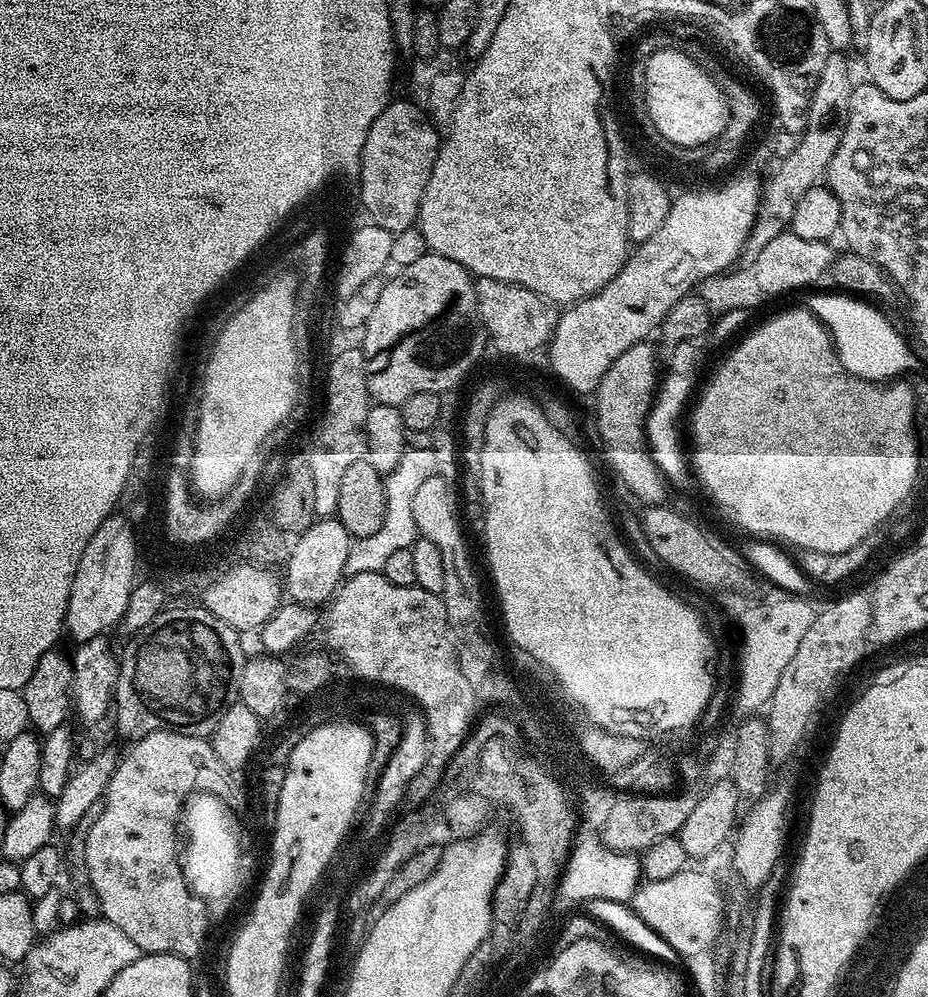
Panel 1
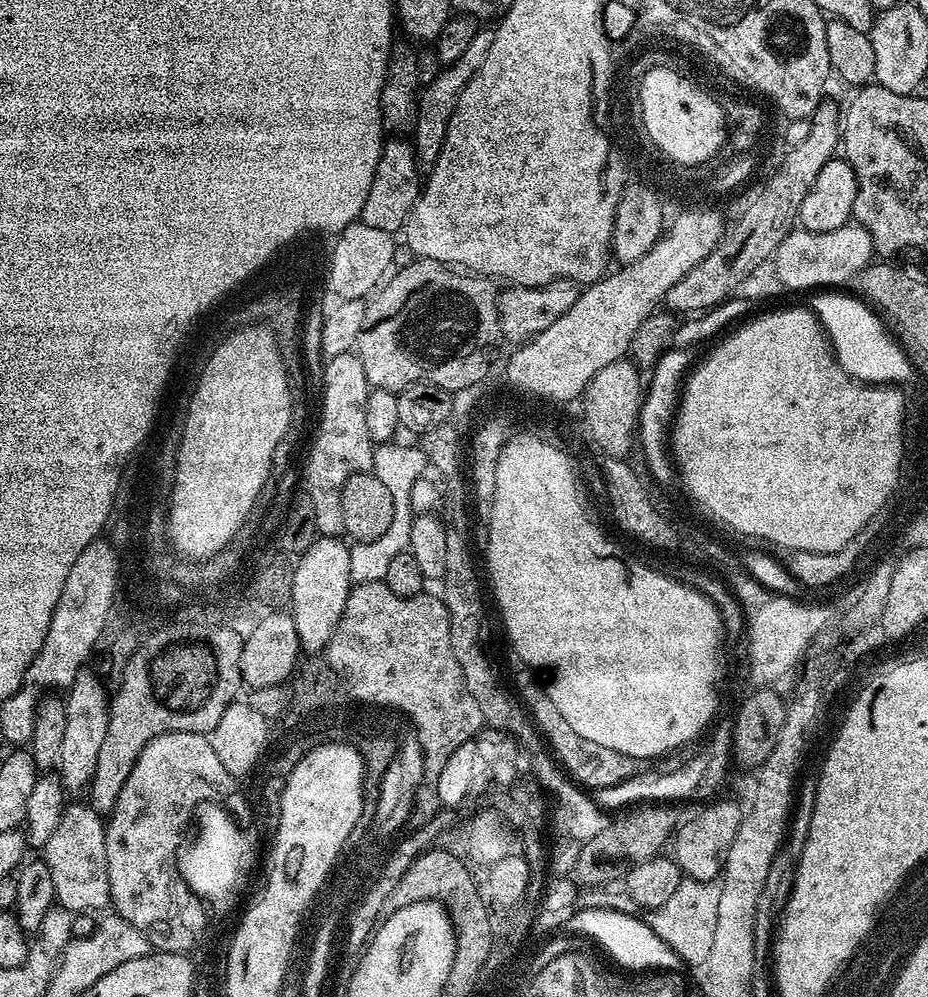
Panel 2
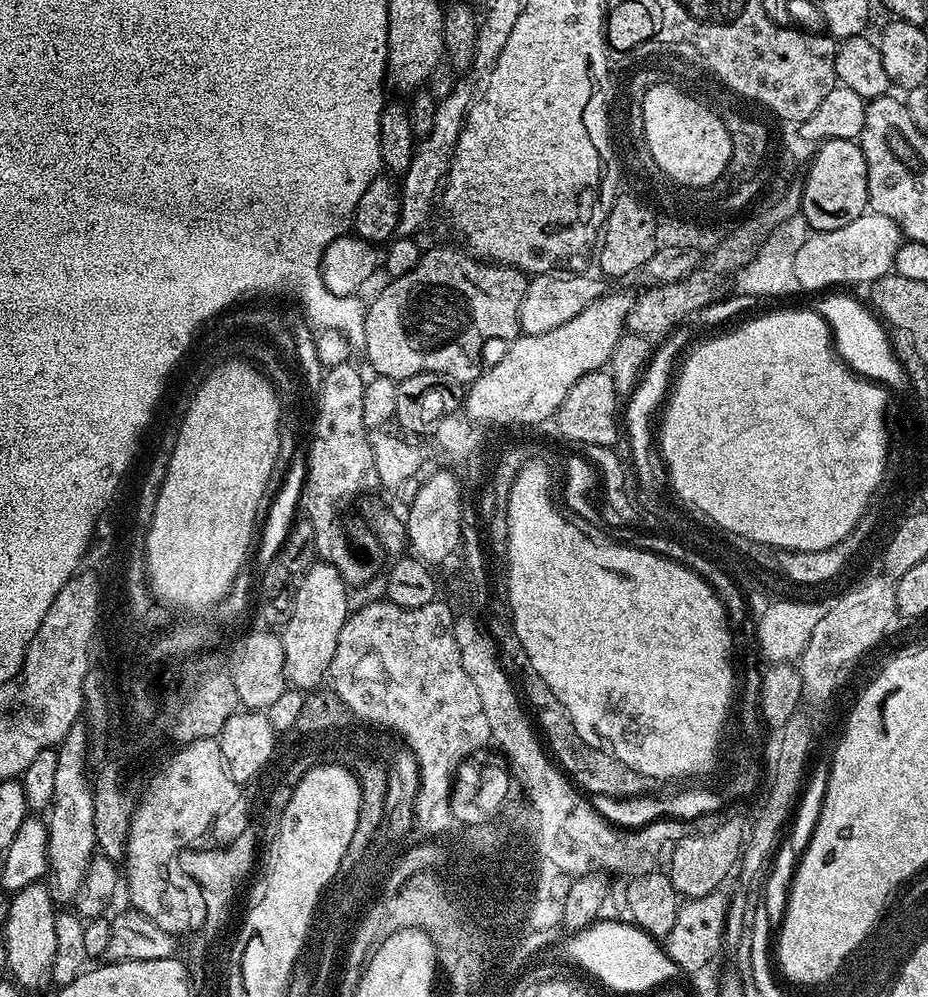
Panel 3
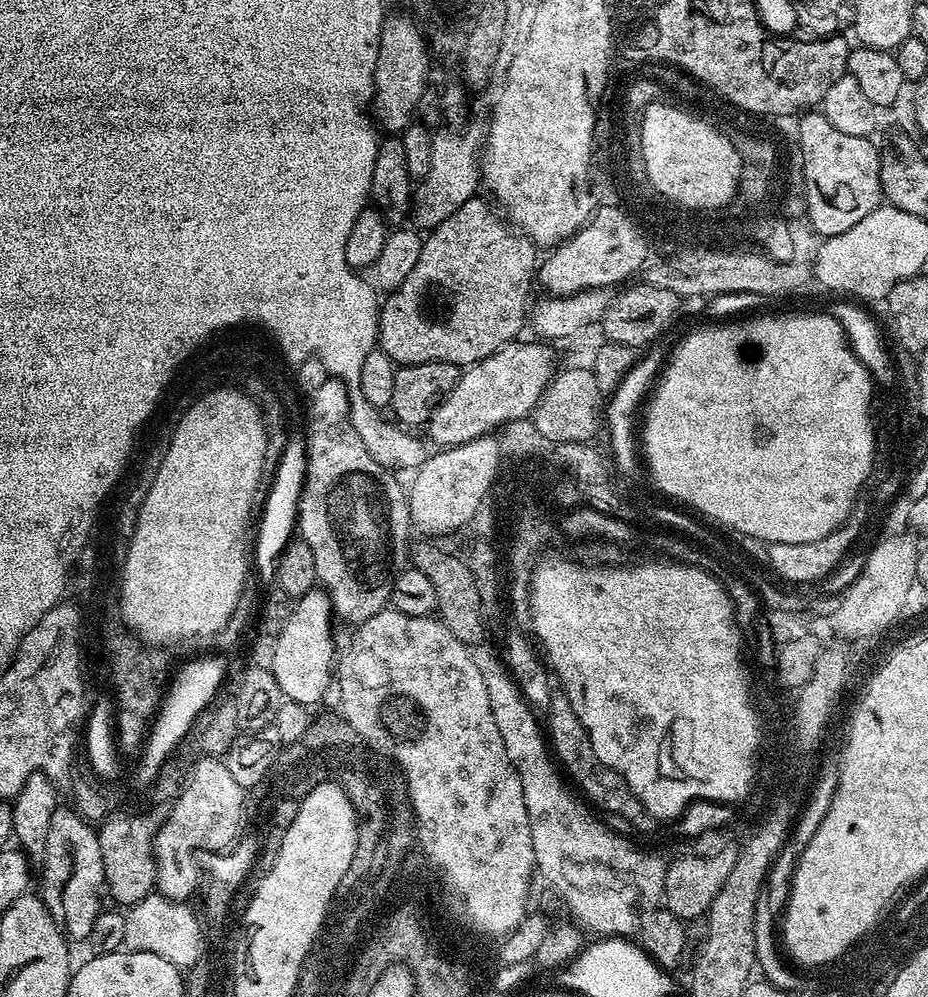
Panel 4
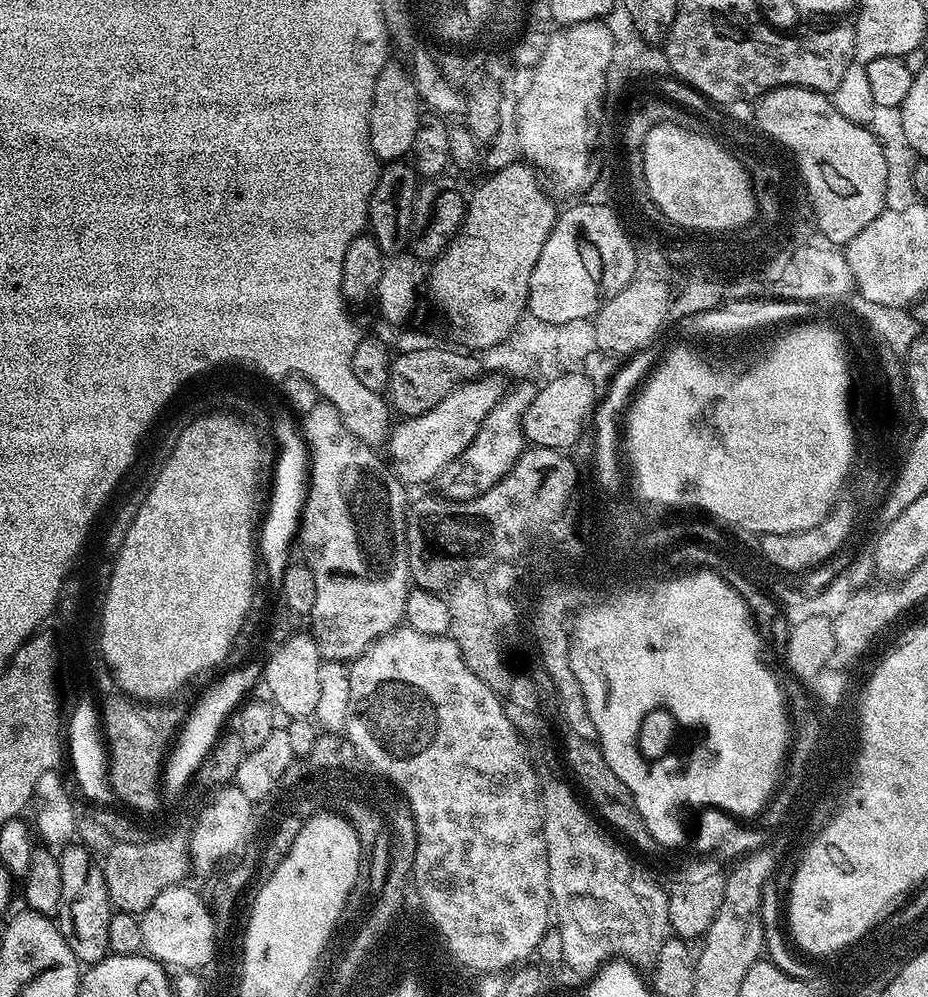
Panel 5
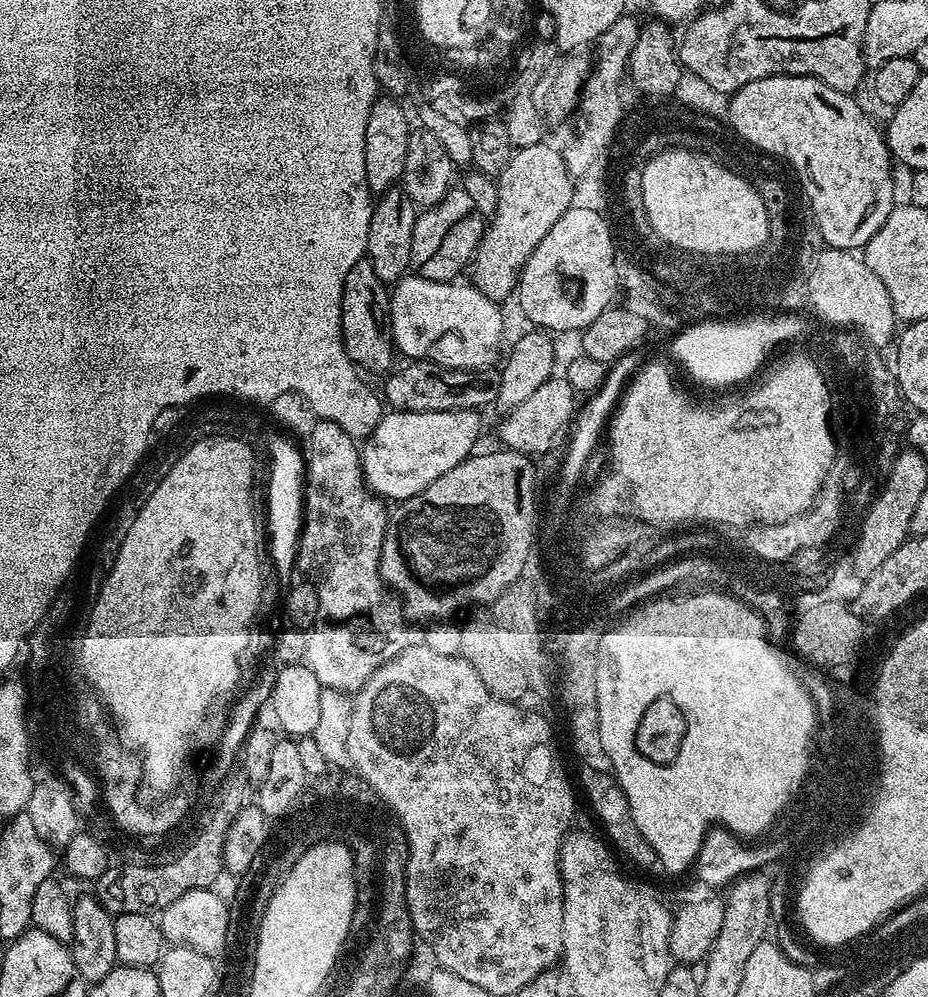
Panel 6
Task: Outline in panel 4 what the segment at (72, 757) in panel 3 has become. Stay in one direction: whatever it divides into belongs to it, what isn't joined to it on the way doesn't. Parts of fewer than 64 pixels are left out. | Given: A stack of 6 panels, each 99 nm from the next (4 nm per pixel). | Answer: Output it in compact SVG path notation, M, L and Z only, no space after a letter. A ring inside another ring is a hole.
M57 806L54 810L54 818L50 818L50 831L46 837L46 854L42 861L44 874L39 875L38 888L42 893L44 905L48 913L54 918L65 937L72 942L87 941L92 933L94 918L102 911L100 904L100 892L105 891L104 871L102 870L102 846L98 846L98 832L89 821L85 820L72 806Z

